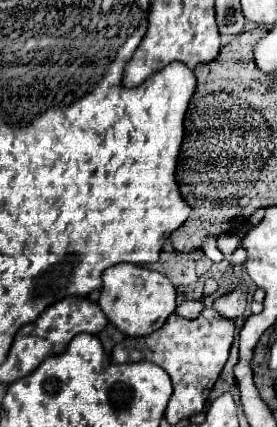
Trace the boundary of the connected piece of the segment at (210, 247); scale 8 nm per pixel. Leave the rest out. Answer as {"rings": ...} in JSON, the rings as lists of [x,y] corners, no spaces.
{"rings":[[[210,237],[206,243],[204,243],[204,247],[202,247],[202,251],[212,259],[212,261],[222,261],[224,259],[224,255],[218,251],[218,247],[216,247],[216,239],[214,237]]]}

